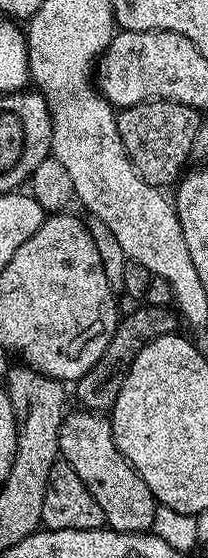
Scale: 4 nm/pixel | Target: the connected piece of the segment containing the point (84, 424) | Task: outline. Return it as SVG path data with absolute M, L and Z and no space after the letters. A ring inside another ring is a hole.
M74 412L63 419L58 430L58 450L61 459L80 474L80 482L88 486L88 494L96 498L102 518L107 528L115 532L145 533L154 524L154 495L144 486L144 478L126 461L124 454L114 441L109 419L94 412Z

